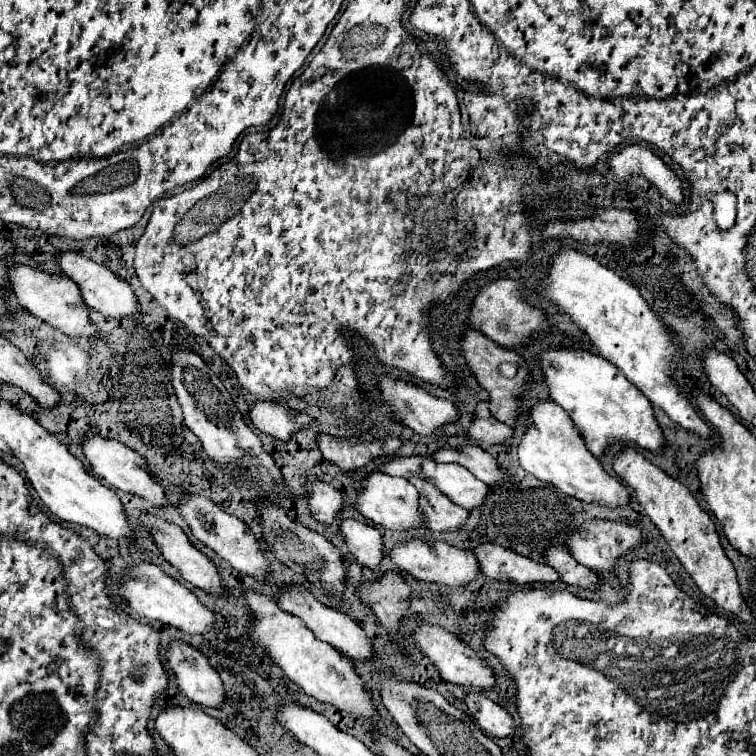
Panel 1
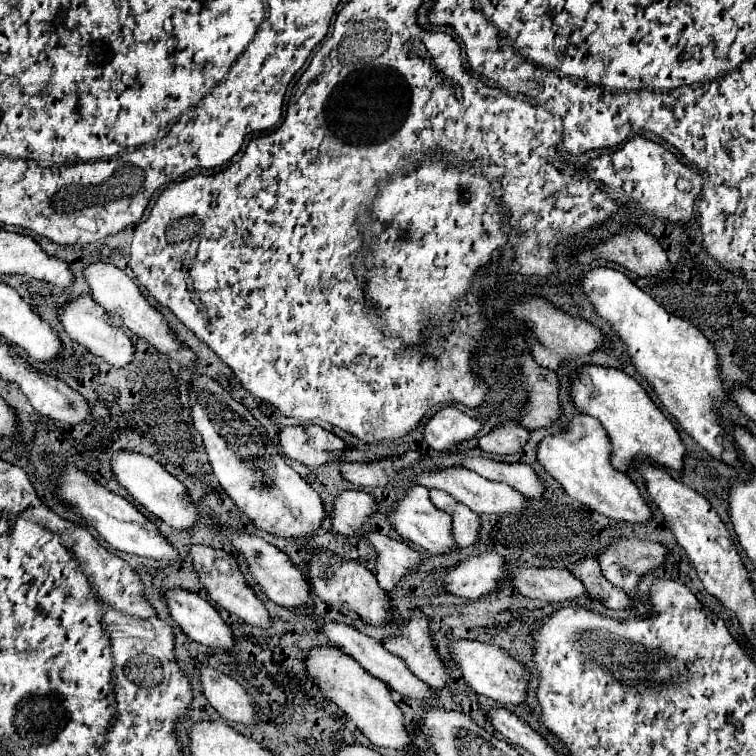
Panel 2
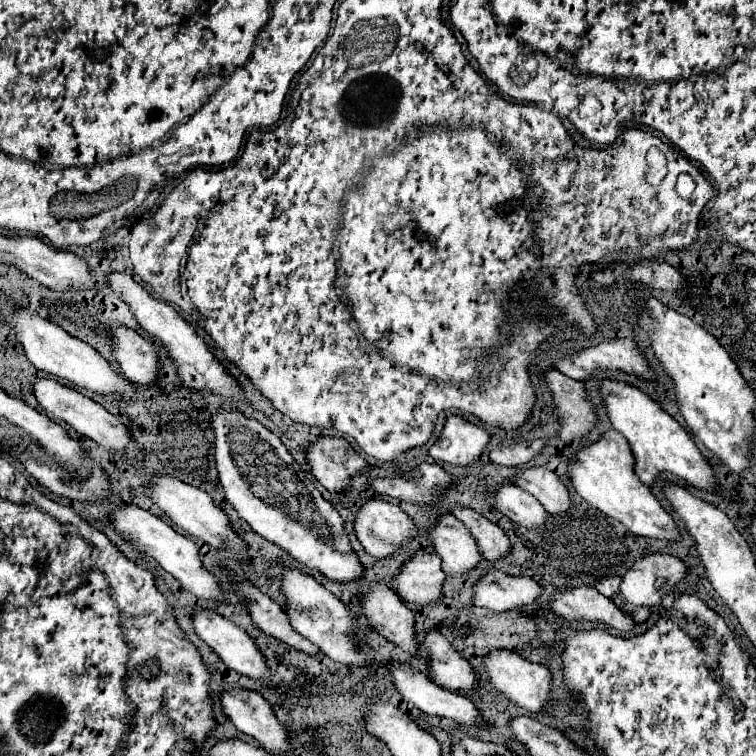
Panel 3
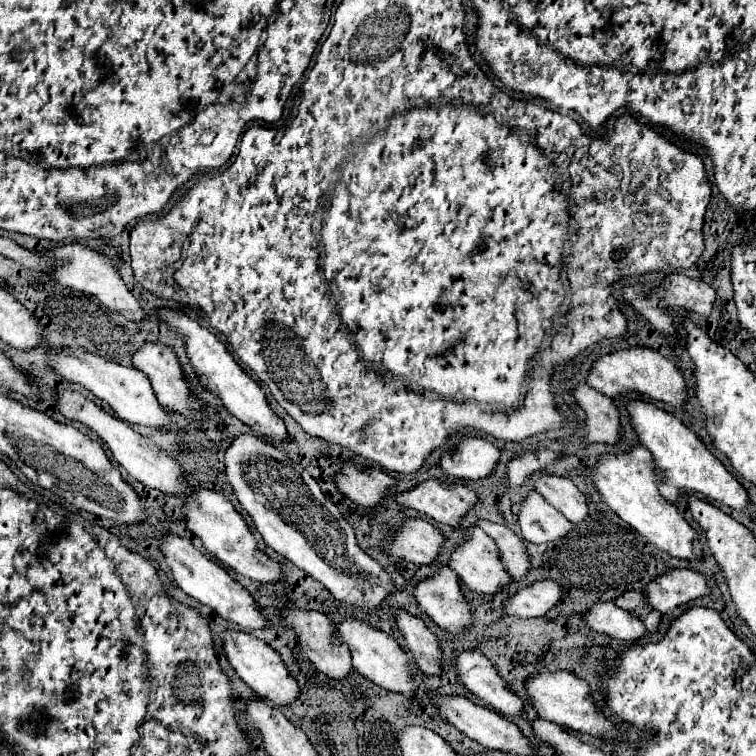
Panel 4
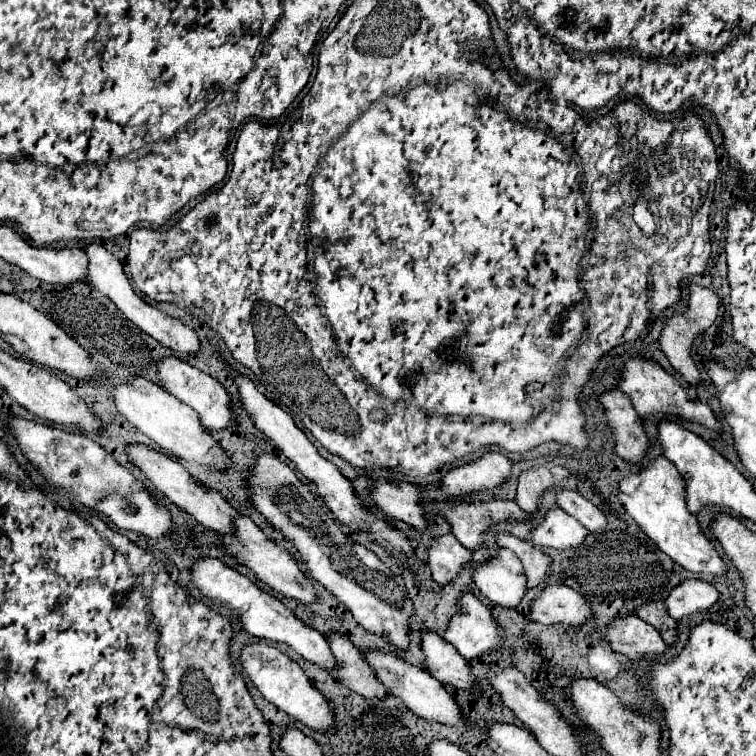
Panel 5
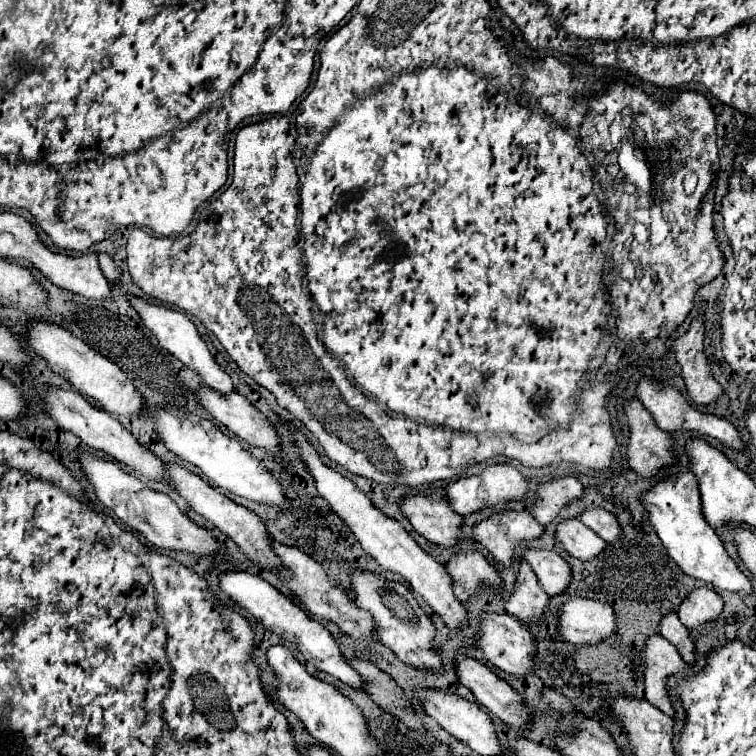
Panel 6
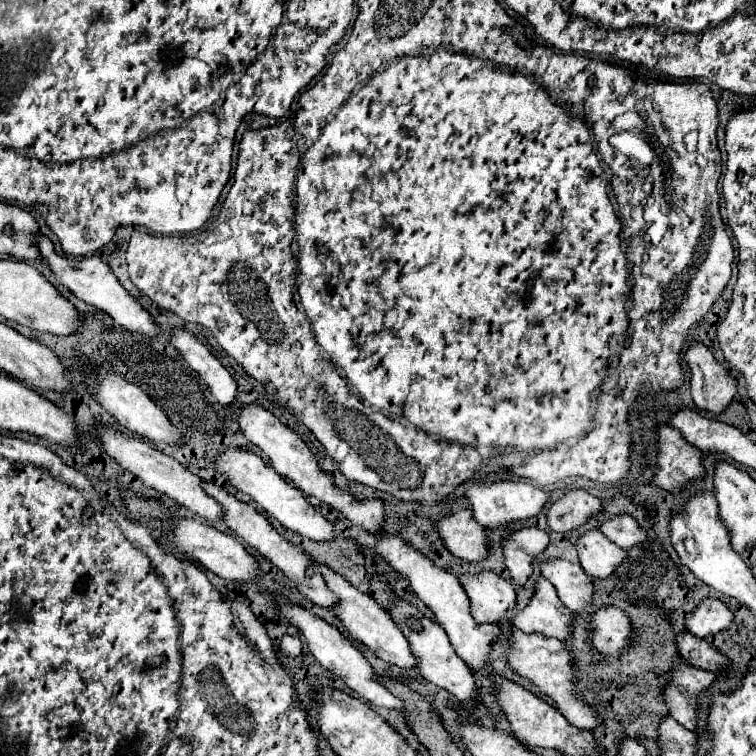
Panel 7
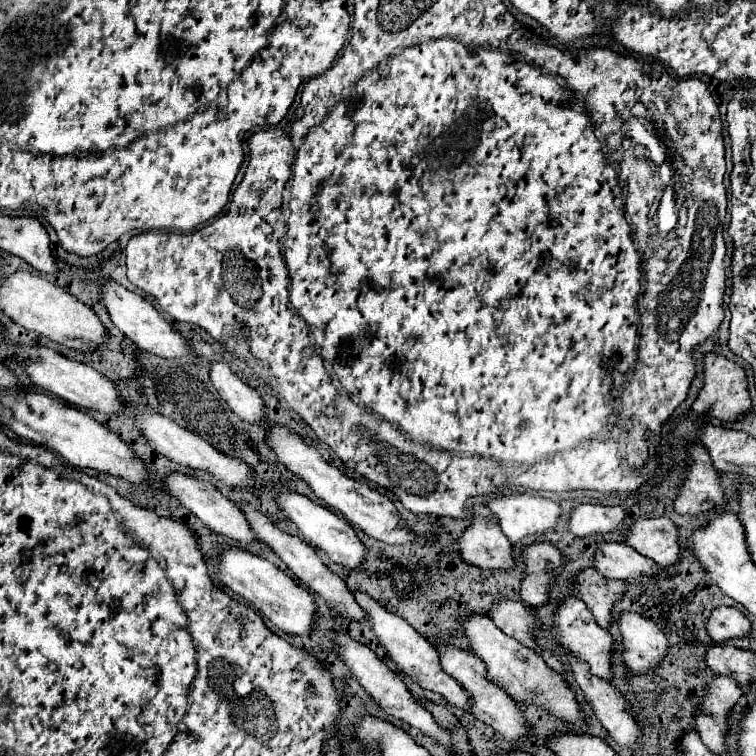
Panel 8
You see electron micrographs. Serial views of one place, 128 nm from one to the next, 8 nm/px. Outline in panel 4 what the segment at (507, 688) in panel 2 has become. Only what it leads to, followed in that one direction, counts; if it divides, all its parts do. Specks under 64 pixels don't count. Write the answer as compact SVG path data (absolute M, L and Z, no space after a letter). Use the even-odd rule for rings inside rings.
M558 670L558 672L546 672L540 676L534 676L528 680L528 694L534 702L538 716L544 720L550 720L562 728L570 728L570 730L590 734L590 736L600 736L608 740L618 738L616 724L596 708L588 682L574 676L572 672Z

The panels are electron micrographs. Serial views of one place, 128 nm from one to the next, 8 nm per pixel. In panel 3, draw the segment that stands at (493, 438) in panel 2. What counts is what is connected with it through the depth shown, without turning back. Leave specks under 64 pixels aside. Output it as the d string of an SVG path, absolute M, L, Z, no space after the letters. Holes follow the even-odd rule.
M534 440L528 446L516 444L508 448L496 448L490 452L490 460L500 466L522 466L522 464L528 464L542 448L544 448L542 440Z

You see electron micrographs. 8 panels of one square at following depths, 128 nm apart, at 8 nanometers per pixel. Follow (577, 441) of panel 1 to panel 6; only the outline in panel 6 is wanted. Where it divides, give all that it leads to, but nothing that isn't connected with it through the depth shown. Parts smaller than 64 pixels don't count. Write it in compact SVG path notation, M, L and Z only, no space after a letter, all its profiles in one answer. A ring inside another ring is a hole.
M680 472L678 476L666 478L646 492L644 504L648 506L652 526L658 532L658 538L662 540L664 548L680 564L684 574L714 584L722 590L752 594L752 584L748 576L728 556L722 540L716 536L714 528L702 516L702 500L696 482L698 480L694 480L692 472Z

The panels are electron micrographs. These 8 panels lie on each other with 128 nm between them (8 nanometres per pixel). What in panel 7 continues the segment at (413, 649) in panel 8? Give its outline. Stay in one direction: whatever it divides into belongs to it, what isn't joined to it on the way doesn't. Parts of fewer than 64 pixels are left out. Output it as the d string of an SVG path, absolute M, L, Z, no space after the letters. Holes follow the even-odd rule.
M312 564L310 572L320 572L328 584L328 588L332 592L338 594L340 602L334 606L338 618L344 622L346 630L354 636L354 640L362 642L364 646L368 646L370 650L374 650L376 654L380 654L380 658L388 664L394 664L398 668L404 668L404 670L414 670L418 668L418 660L416 656L410 652L410 646L408 646L408 640L406 636L402 636L402 630L394 624L394 620L390 618L390 614L370 596L370 594L364 594L360 592L358 588L354 588L348 580L344 580L340 574L332 572L330 568L326 566L320 566L320 564Z

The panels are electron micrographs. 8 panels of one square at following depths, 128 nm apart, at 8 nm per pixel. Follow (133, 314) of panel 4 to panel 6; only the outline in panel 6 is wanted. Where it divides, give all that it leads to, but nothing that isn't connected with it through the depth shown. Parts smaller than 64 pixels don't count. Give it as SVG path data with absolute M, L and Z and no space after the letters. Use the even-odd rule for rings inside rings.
M98 254L98 258L100 258L100 266L102 266L102 272L104 272L104 276L106 276L110 282L118 280L120 276L118 276L118 270L116 270L116 264L114 264L114 260L112 260L108 254ZM130 296L128 298L132 302L132 306L138 310L140 318L144 320L144 324L158 336L158 342L164 350L168 350L170 354L174 354L186 368L190 370L196 370L200 374L200 378L214 390L222 392L222 394L230 394L234 390L234 384L230 380L230 376L218 366L218 362L212 358L210 350L206 348L204 340L198 336L198 330L196 326L188 320L186 314L182 312L176 312L176 310L170 310L170 308L164 308L164 306L152 306L152 304L146 304L144 300L140 298L134 298Z

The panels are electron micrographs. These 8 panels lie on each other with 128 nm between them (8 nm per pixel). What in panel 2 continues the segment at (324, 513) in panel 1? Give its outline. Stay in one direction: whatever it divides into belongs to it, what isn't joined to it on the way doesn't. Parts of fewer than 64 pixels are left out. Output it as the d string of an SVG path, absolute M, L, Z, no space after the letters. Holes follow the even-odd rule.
M344 492L338 496L332 510L332 528L344 536L366 536L366 524L378 512L378 502L366 492Z

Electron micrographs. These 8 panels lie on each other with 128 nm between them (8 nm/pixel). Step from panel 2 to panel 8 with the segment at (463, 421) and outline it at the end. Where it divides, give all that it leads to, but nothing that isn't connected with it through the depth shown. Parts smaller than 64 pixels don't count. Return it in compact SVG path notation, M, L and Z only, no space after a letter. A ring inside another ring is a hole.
M536 494L498 496L488 508L500 518L500 528L512 544L556 528L560 518L560 504Z

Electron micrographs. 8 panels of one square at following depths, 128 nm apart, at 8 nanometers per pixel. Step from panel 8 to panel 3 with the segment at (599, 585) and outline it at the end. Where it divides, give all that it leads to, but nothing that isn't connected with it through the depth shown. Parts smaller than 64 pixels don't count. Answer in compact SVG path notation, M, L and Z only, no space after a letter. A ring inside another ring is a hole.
M454 508L452 514L470 528L470 532L478 540L478 548L486 560L496 562L510 552L510 548L512 548L510 538L506 536L506 532L500 526L490 522L486 516L478 514L470 508Z

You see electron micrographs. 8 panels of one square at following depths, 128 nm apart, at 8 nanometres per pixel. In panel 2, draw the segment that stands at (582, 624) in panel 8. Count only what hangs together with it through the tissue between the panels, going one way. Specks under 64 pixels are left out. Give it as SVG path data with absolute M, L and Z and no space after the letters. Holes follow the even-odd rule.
M412 486L412 488L408 488L406 496L388 514L388 520L394 524L394 528L398 530L398 534L404 540L410 540L410 542L422 546L424 550L428 550L434 556L448 554L448 552L452 552L452 550L458 548L458 544L456 544L456 540L452 536L452 520L450 520L450 514L438 510L430 502L428 488L424 488L424 486Z

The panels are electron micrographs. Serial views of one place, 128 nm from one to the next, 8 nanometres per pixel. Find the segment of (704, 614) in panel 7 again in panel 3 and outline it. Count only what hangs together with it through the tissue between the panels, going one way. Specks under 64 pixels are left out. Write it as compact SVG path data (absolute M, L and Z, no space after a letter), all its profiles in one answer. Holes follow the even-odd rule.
M650 554L638 560L620 584L622 594L636 606L658 606L662 598L674 590L684 576L688 566L670 554Z

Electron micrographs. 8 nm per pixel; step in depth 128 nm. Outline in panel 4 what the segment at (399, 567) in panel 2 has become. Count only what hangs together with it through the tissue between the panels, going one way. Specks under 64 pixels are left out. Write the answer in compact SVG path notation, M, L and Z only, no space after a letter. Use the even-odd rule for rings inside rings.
M442 566L434 578L416 586L416 600L422 612L454 636L466 632L474 620L472 608L460 590L458 576L448 566Z

